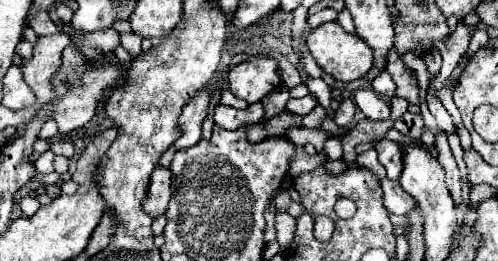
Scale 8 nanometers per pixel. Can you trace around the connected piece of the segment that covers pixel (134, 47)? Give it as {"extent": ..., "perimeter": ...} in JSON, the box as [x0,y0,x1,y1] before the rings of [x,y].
{"extent":[121,34,143,58],"perimeter":[[[137,34],[121,36],[121,46],[131,54],[131,58],[137,58],[137,56],[143,54],[143,50],[141,50],[141,38]]]}

